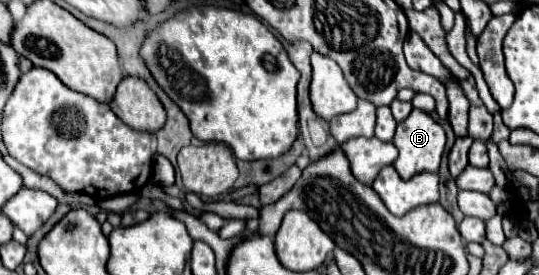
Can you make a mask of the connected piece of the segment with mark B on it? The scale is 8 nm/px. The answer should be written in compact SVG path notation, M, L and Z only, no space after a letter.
M413 109L411 115L403 123L397 123L393 143L399 149L399 157L395 159L393 167L401 175L401 179L411 179L415 173L421 173L421 171L431 171L431 173L439 171L441 155L445 149L445 131L441 125L437 125L431 119L429 113L421 109Z

